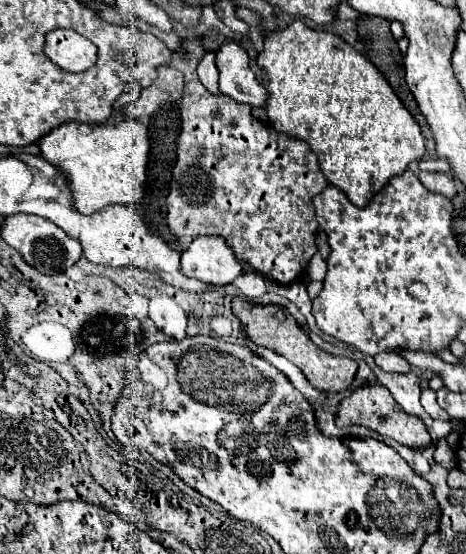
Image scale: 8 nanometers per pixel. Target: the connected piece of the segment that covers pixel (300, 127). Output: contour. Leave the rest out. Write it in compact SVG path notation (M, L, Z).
M296 20L288 28L266 36L264 50L258 56L258 66L264 74L262 84L268 90L266 112L270 124L278 132L304 140L318 156L320 170L328 182L340 188L356 206L366 206L390 178L402 174L410 162L424 156L424 138L416 120L404 108L380 70L340 36L312 30Z

